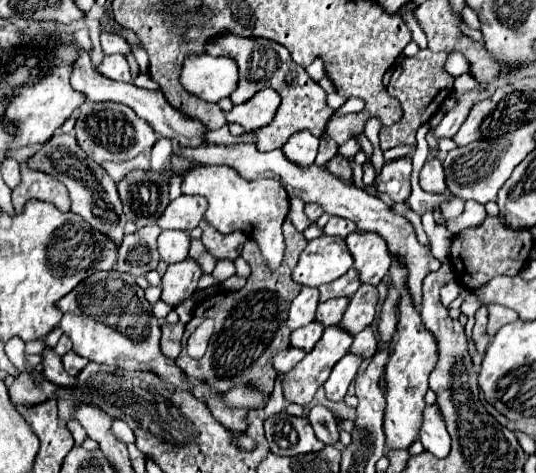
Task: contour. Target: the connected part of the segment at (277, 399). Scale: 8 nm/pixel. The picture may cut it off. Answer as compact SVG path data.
M278 373L274 383L272 399L270 399L270 401L266 403L266 407L264 407L264 419L268 419L268 417L272 417L272 415L278 415L278 413L282 413L282 411L284 411L284 407L286 407L286 401L284 401L282 393L282 377L283 374Z

